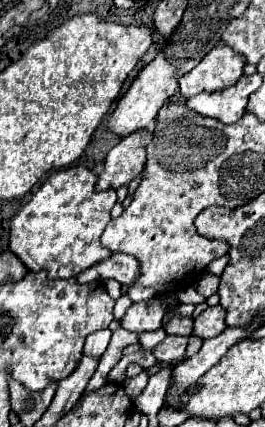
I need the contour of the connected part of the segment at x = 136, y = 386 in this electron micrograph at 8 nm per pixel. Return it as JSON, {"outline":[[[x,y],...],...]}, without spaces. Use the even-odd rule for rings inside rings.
{"outline":[[[141,371],[137,377],[131,377],[131,379],[125,381],[125,391],[131,395],[131,399],[135,399],[143,391],[143,387],[147,385],[147,381],[149,381],[149,373]]]}

